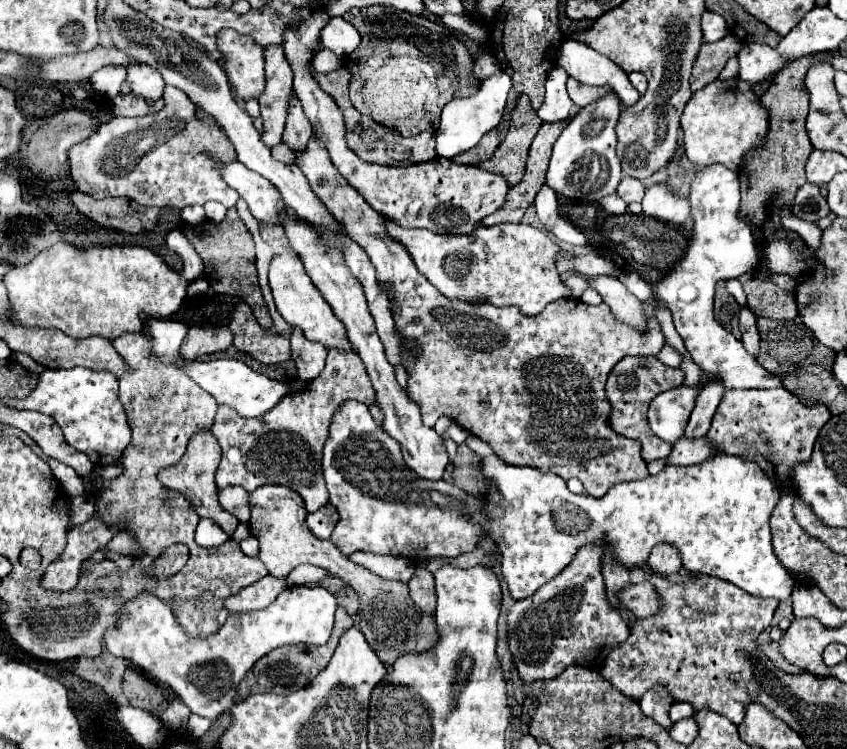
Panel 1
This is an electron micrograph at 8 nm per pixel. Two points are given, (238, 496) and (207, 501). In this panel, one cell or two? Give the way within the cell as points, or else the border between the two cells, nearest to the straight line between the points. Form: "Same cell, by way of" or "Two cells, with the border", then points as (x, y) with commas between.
Two cells, with the border (219, 490), (218, 501), (221, 505), (221, 508), (229, 512), (229, 514), (232, 514), (235, 518), (237, 518), (238, 523)

